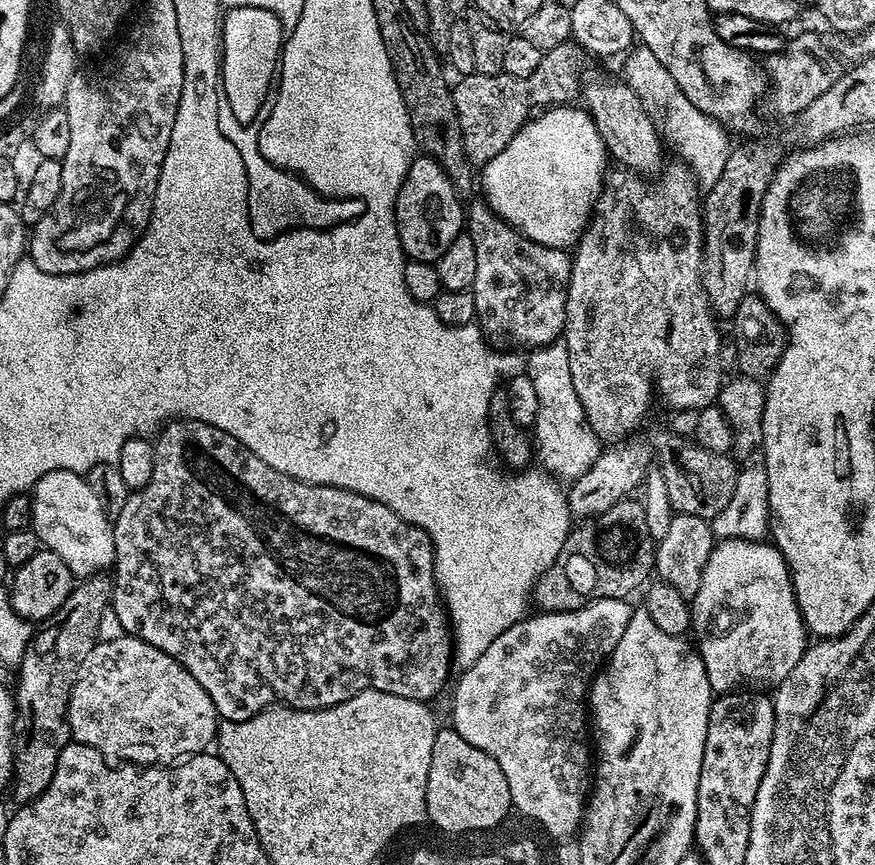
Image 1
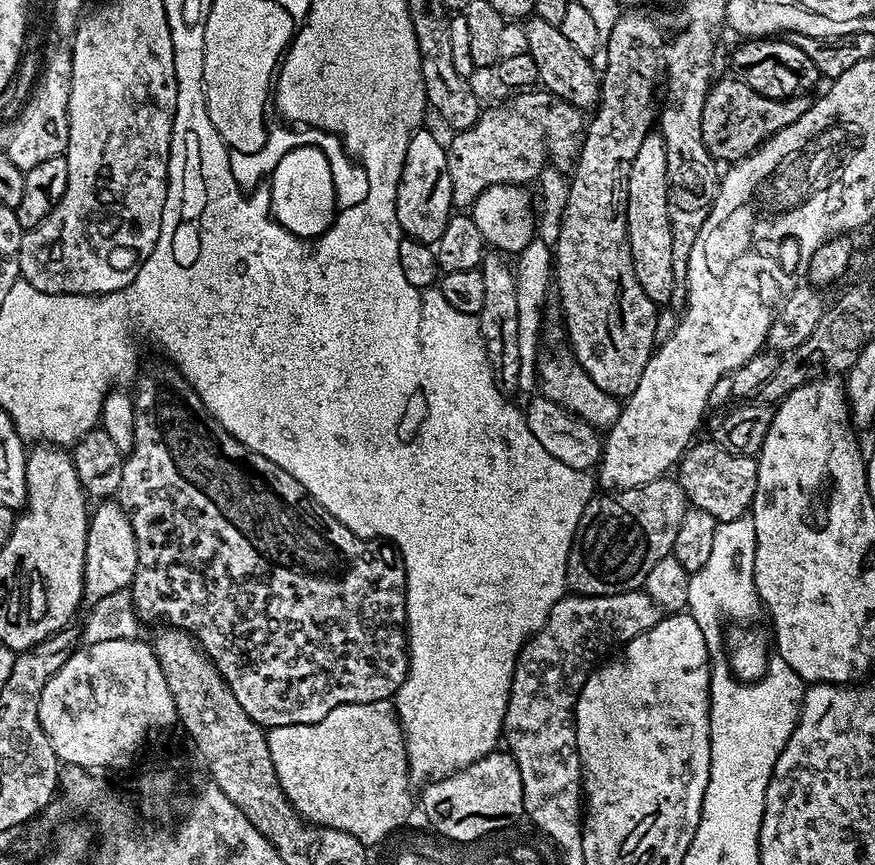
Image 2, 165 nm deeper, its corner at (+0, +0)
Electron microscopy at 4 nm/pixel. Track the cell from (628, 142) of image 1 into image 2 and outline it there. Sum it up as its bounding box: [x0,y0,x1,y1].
[524,18,600,109]

